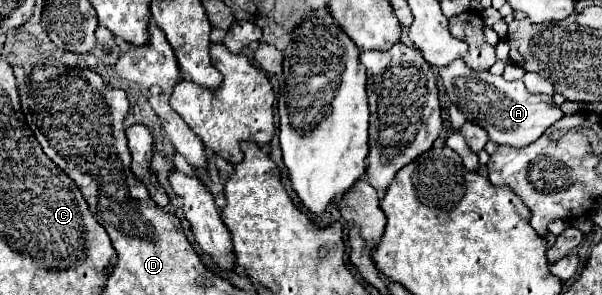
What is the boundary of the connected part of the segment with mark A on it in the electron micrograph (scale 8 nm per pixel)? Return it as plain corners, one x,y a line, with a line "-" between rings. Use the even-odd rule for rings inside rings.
456,60
452,62
452,66
440,70
440,78
450,100
458,106
466,120
482,126
488,132
490,140
494,140
496,144
526,148
564,116
562,110
554,104
552,96
528,92
522,80
506,82
502,76
494,76
488,70
484,72
470,70
464,64
464,60

